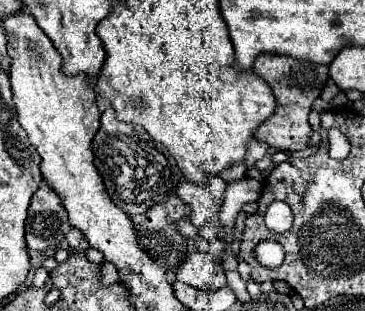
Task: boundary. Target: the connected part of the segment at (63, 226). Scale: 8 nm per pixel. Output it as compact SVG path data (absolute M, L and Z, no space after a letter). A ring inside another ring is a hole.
M41 186L29 206L29 216L25 220L27 246L37 252L55 250L65 240L71 224L67 222L67 210L59 202L59 196L49 186Z

